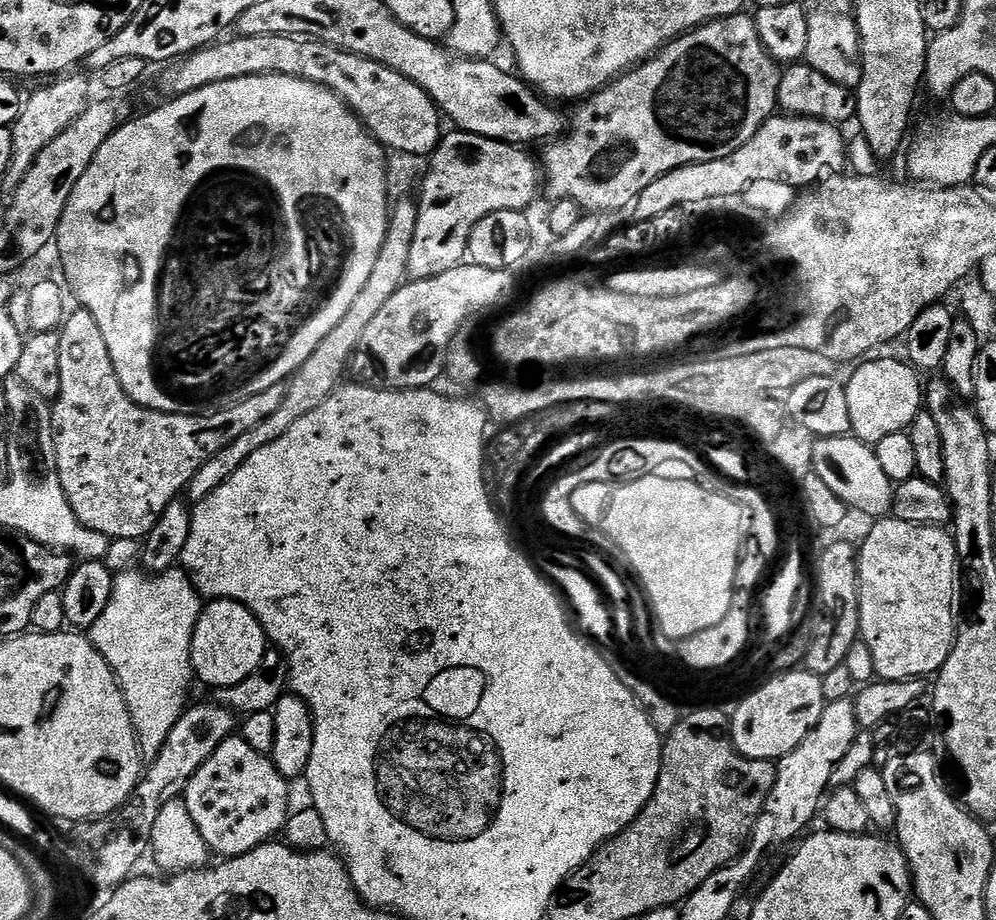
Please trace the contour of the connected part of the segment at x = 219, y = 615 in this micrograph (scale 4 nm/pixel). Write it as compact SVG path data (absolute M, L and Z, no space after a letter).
M214 600L205 603L200 610L198 626L194 630L194 642L192 643L192 670L197 681L209 684L212 690L233 687L250 678L258 670L266 651L266 637L258 618L246 610L236 600Z

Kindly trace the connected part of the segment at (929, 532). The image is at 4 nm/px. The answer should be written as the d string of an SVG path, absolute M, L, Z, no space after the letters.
M880 518L858 548L860 561L860 635L874 657L881 680L915 680L940 671L952 653L958 627L956 541L943 527Z

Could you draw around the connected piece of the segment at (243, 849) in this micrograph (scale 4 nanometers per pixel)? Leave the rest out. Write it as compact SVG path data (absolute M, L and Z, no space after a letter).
M234 734L206 762L202 762L202 770L190 778L183 794L186 810L190 810L190 818L194 818L194 826L198 826L198 834L206 842L209 853L220 855L220 858L241 856L254 850L259 844L267 844L273 838L279 837L284 831L284 823L288 821L289 781L274 766L274 762L265 753L254 750L245 742L243 736Z

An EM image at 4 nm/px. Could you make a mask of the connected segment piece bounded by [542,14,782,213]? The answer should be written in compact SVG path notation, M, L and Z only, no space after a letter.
M737 14L735 16L727 16L721 20L711 20L709 24L704 24L700 28L693 28L691 32L686 32L684 35L679 36L676 40L670 41L665 44L655 56L651 56L650 59L644 61L638 68L633 68L631 72L626 72L624 75L619 76L618 79L612 81L611 84L607 84L605 88L600 89L598 92L592 93L591 96L579 101L575 105L576 113L570 116L570 127L565 131L564 135L551 141L547 145L548 148L544 152L544 160L542 159L542 184L546 189L546 196L548 192L549 201L555 202L557 200L569 200L579 206L585 213L589 212L615 212L619 213L620 208L635 205L636 200L642 194L642 190L646 190L646 186L650 186L650 182L654 182L658 177L664 176L670 170L678 170L682 166L687 164L701 164L702 162L714 162L715 160L721 160L726 158L730 154L734 154L742 146L746 146L746 142L750 142L750 138L754 138L756 131L760 129L767 122L772 115L777 111L778 105L776 99L778 98L778 86L780 85L780 73L782 71L781 65L778 61L766 50L766 46L762 46L762 38L758 38L758 30L756 29L756 21L751 15L744 16L745 14Z

